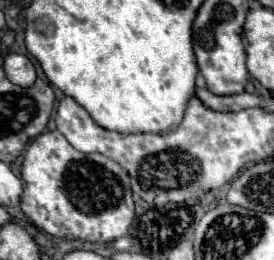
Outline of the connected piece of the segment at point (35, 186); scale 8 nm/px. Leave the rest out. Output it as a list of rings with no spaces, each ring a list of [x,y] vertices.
[[[57,130],[31,140],[21,176],[25,180],[21,208],[35,226],[51,236],[105,244],[121,238],[133,222],[135,204],[125,168],[107,156],[77,152]]]

